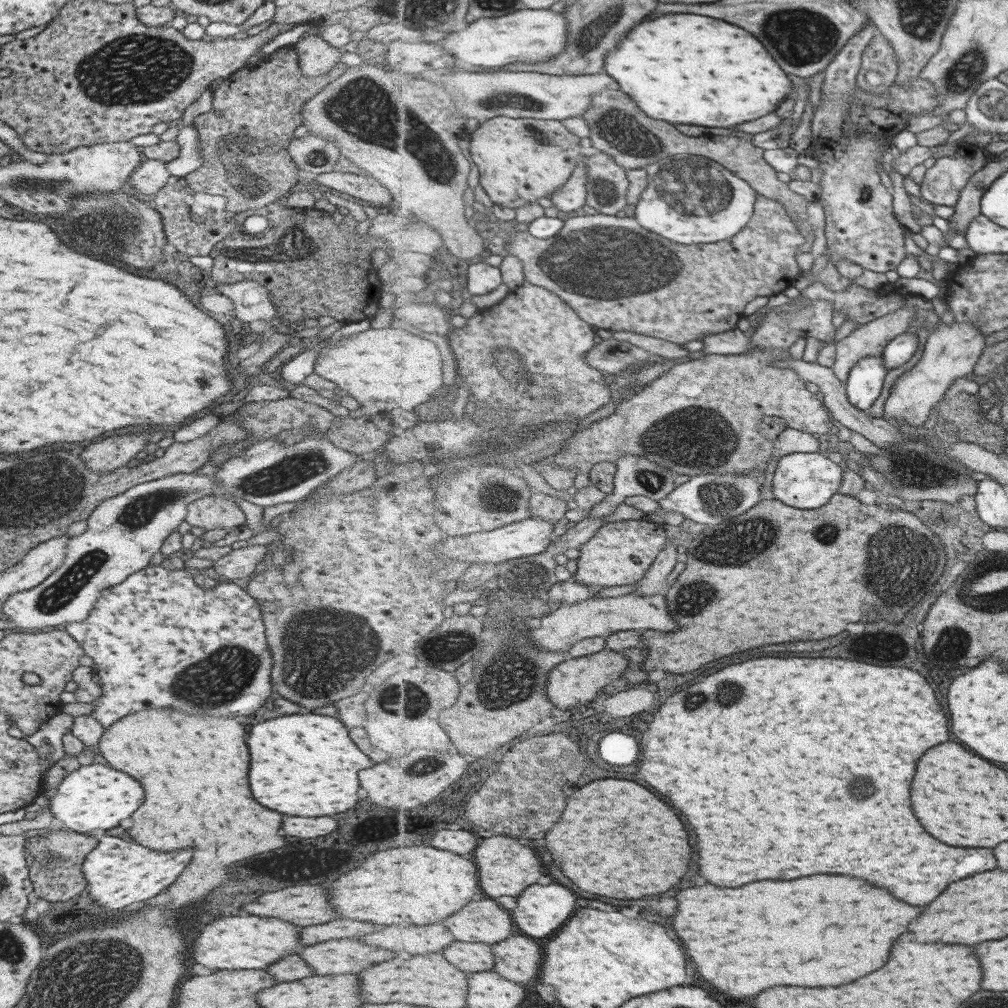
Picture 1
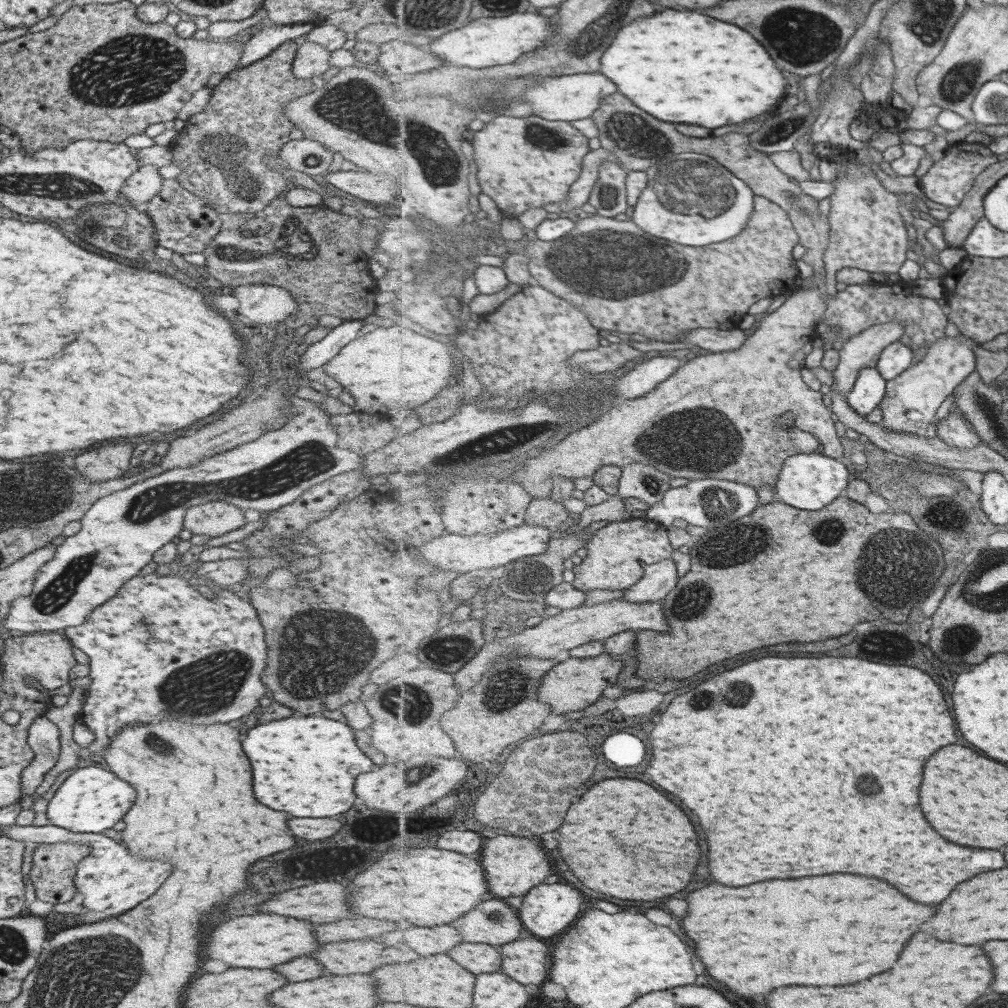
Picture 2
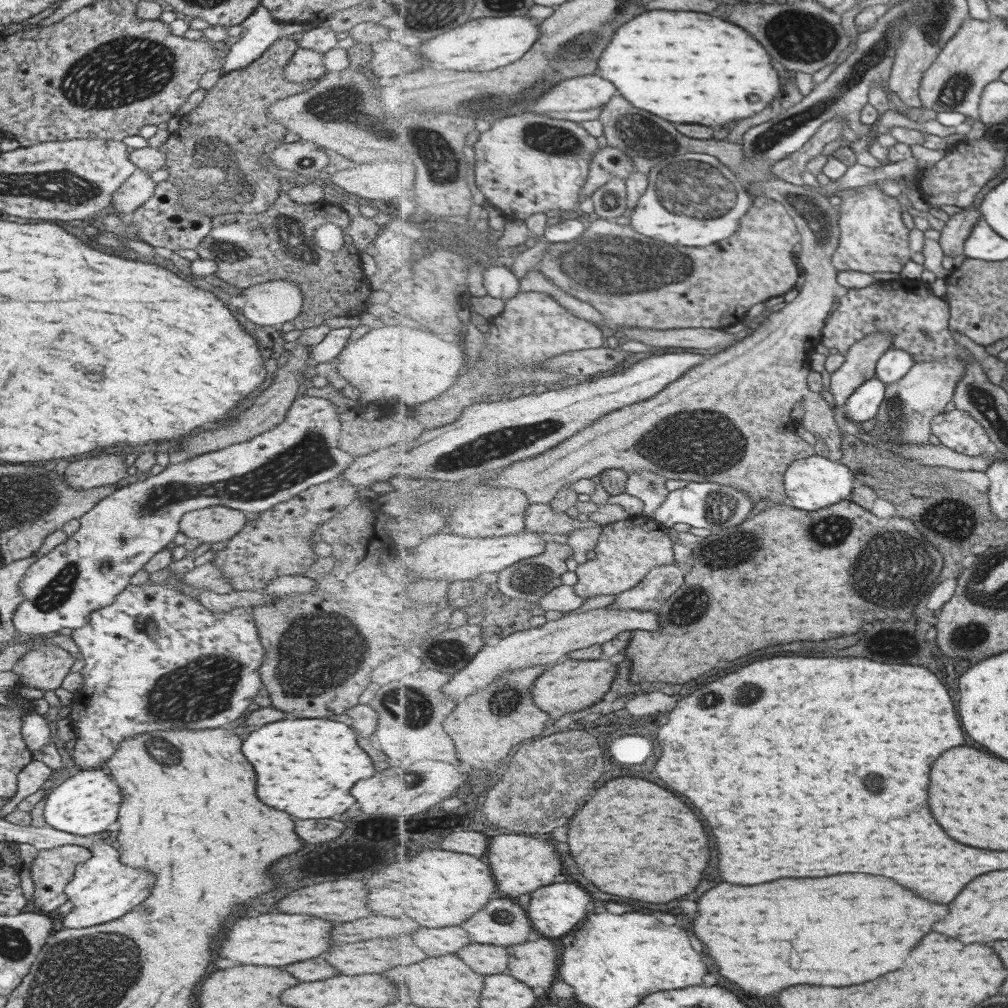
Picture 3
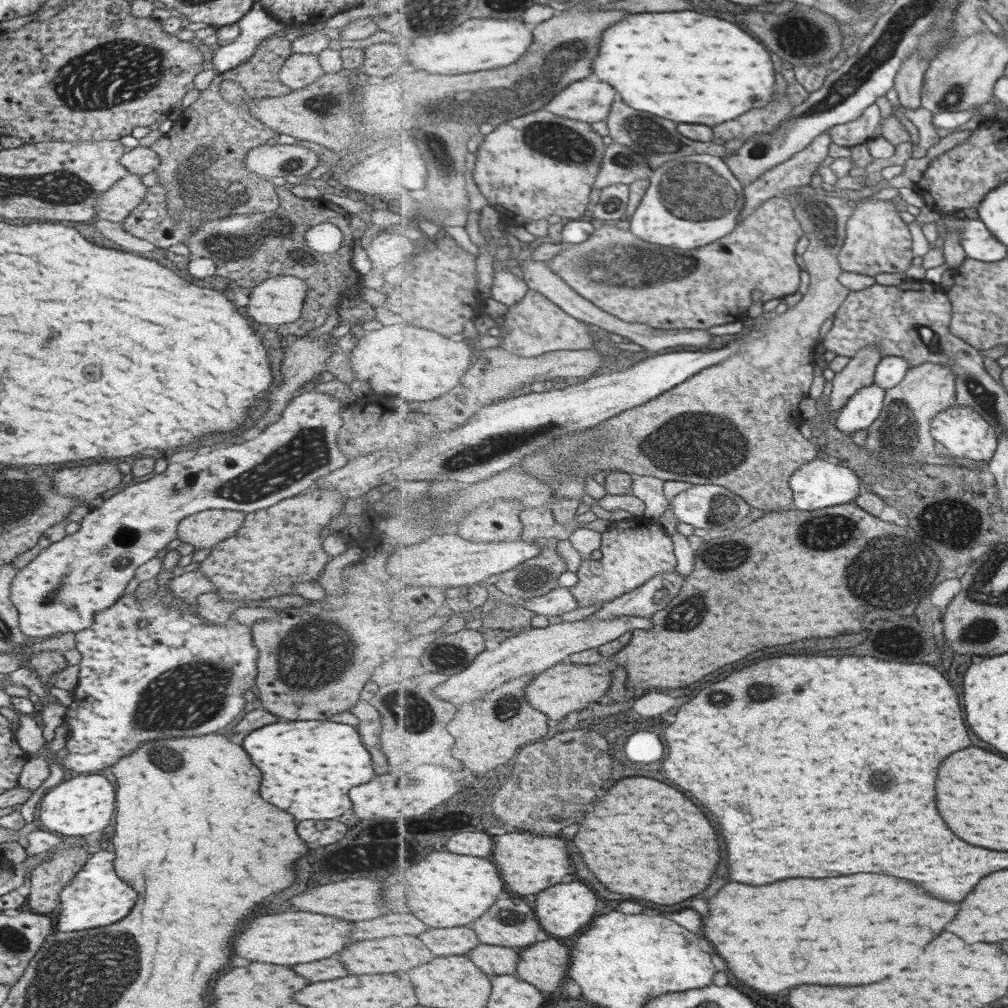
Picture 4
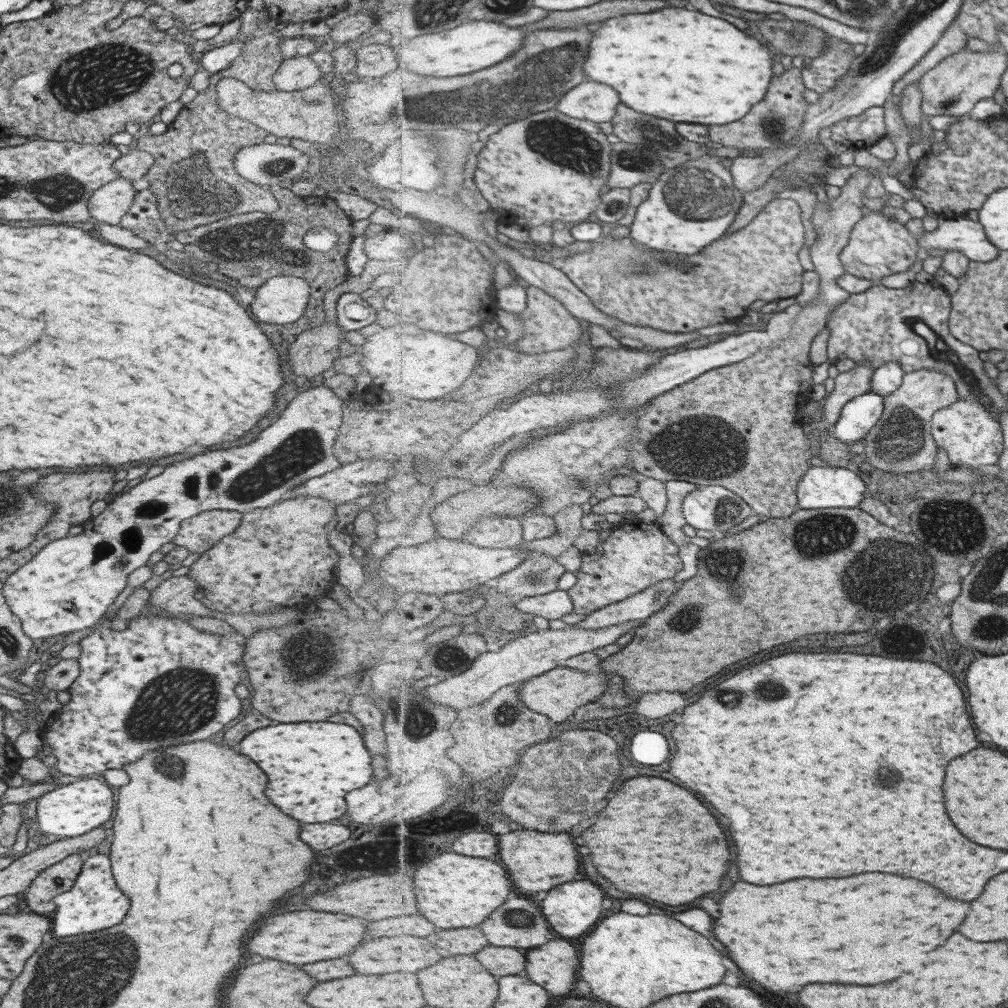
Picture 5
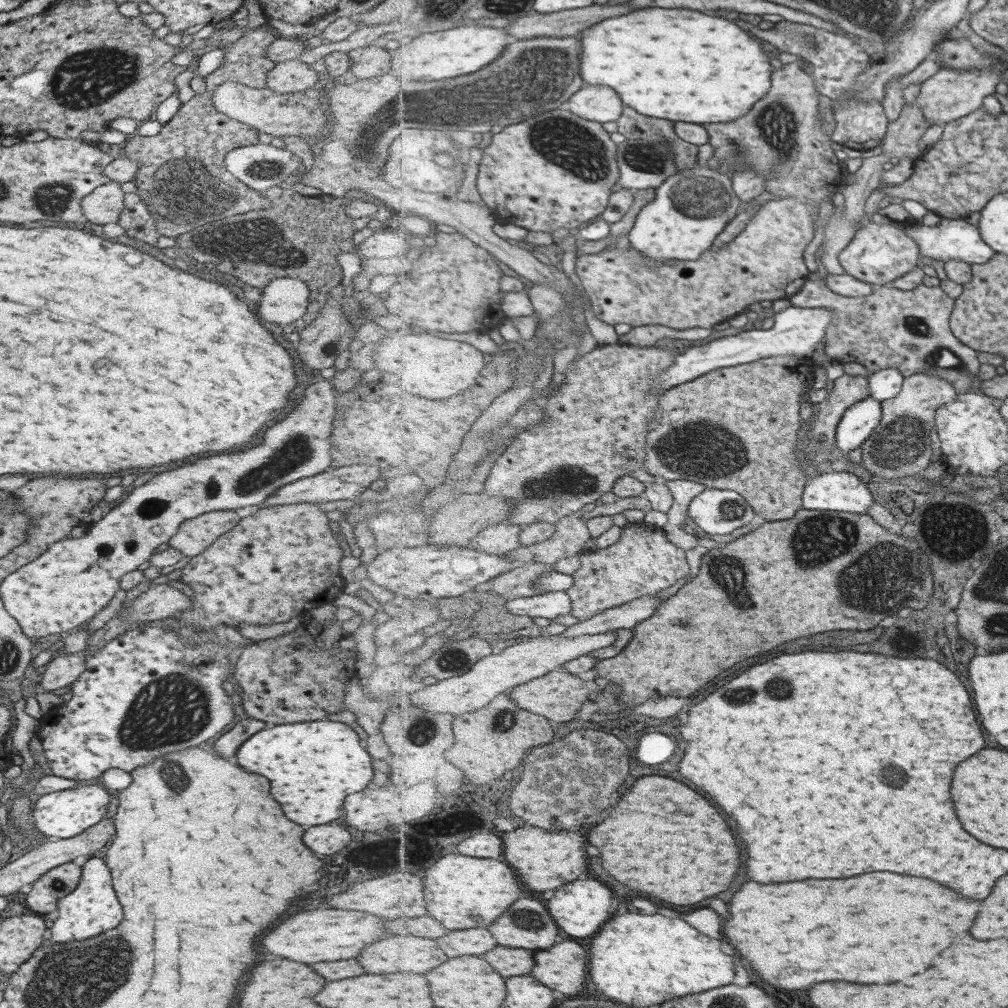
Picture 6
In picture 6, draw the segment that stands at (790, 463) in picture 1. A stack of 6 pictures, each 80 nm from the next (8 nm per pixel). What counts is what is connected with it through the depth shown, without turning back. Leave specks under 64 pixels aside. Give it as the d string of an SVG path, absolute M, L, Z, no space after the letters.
M837 467L833 473L818 473L808 480L804 488L804 508L816 511L852 512L868 514L875 501L870 484L862 482L856 474L847 473Z

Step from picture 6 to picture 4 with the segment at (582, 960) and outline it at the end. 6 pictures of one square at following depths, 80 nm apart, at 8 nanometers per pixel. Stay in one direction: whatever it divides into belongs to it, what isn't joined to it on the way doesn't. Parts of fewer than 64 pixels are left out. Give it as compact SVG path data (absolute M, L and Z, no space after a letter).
M544 937L543 940L518 948L520 963L515 974L545 994L559 996L571 962L571 952L559 938Z

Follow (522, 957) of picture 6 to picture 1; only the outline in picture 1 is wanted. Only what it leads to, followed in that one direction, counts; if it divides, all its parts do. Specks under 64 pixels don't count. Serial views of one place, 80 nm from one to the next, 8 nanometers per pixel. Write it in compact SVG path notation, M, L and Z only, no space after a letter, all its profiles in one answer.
M456 940L455 944L445 948L445 958L468 974L493 971L496 967L493 947L485 943L466 943Z

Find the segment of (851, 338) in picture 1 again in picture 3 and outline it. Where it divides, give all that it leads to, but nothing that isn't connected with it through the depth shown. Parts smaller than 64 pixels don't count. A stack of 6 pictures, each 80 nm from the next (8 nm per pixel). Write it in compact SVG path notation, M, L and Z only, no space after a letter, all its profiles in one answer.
M875 333L856 342L845 354L846 361L831 374L829 391L836 406L844 405L866 380L876 376L879 359L891 348L891 333Z

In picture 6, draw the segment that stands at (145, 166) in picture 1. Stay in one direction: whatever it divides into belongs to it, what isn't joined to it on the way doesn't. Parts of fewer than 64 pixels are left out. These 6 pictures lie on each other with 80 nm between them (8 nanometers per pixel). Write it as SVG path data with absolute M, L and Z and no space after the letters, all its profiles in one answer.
M109 181L95 187L80 200L82 216L86 218L88 226L118 221L125 194L119 189L119 185L119 182Z

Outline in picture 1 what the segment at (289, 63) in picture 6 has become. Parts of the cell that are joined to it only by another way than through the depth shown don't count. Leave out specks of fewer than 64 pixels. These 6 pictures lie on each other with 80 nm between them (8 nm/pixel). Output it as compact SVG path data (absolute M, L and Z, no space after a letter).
M317 34L303 37L294 44L294 49L300 73L309 77L325 76L343 53Z

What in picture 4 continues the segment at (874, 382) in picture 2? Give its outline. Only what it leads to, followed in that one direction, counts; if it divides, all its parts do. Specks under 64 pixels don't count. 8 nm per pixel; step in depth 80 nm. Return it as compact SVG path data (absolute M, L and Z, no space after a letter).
M874 383L862 388L834 417L835 425L847 435L865 430L882 415L886 401L886 390Z

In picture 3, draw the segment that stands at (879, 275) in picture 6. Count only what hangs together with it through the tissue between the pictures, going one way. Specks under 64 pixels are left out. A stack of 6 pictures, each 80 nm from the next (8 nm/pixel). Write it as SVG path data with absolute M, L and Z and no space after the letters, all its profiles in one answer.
M882 187L867 189L843 197L840 208L840 248L833 262L838 271L857 272L895 272L899 274L911 261L909 248L909 228L905 226L901 214L901 204L891 197Z

